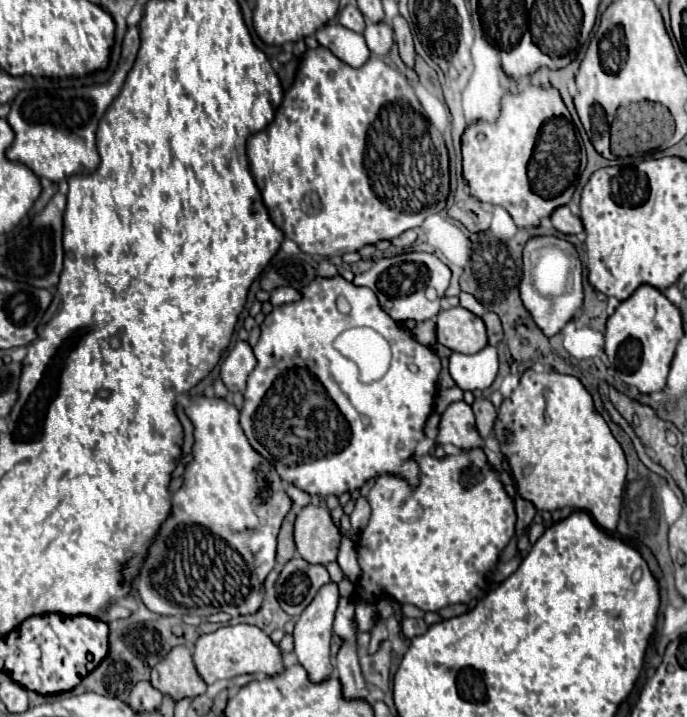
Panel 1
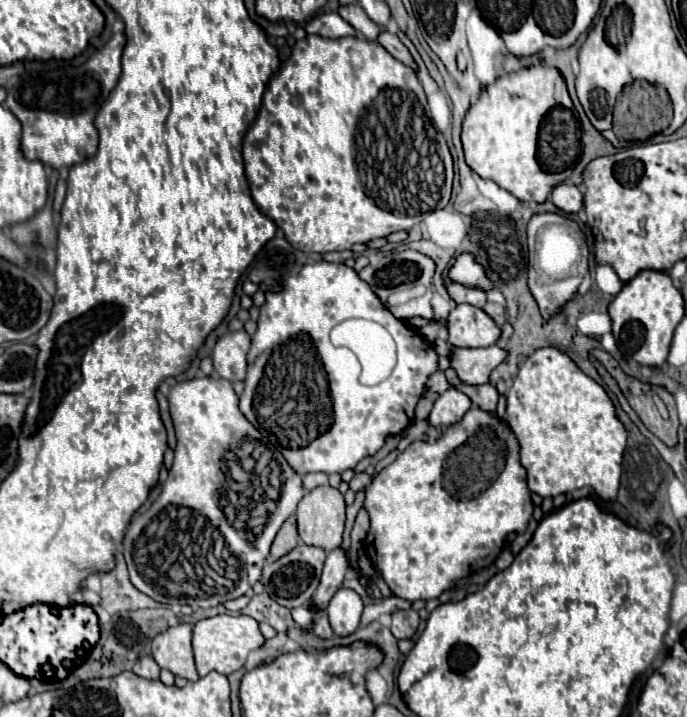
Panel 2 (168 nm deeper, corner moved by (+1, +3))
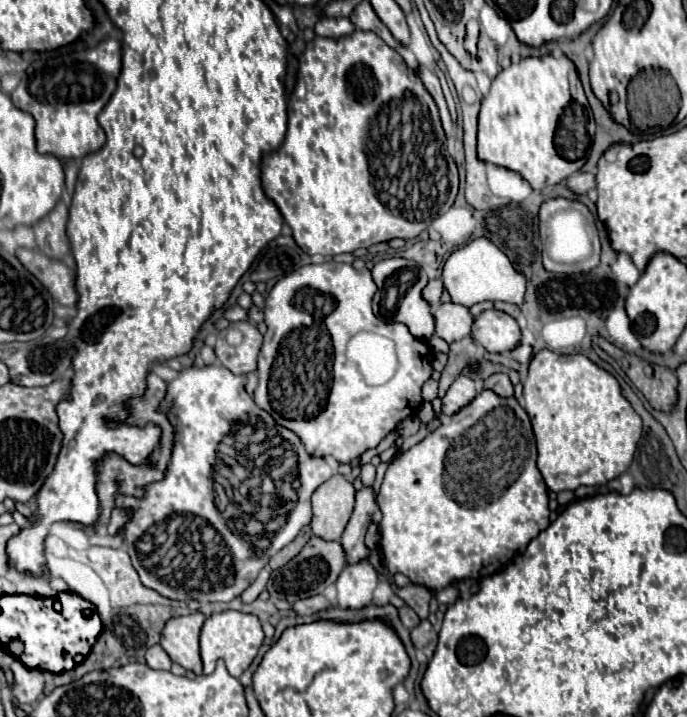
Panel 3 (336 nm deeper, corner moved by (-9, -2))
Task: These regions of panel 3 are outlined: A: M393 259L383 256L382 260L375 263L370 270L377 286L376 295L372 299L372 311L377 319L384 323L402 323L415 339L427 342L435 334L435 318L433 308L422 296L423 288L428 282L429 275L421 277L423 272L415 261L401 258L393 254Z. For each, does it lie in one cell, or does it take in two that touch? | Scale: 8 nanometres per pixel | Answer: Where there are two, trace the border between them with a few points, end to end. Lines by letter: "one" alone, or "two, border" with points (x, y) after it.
A: one

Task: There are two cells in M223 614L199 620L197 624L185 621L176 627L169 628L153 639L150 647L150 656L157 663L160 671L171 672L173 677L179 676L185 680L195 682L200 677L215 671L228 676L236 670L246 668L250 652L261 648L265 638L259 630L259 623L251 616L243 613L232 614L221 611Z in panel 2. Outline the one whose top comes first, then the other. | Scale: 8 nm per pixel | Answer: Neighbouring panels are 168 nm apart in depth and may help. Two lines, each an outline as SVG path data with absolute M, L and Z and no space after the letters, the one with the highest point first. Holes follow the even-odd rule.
M221 611L223 614L199 620L192 624L192 649L194 662L200 677L209 675L215 671L218 674L228 676L236 670L246 668L250 652L261 648L265 644L265 638L259 630L259 623L251 616L243 613L232 614Z
M182 621L176 627L156 636L151 643L150 651L150 656L160 671L169 671L173 677L179 676L191 682L199 680L192 649L191 622L185 624L185 621Z

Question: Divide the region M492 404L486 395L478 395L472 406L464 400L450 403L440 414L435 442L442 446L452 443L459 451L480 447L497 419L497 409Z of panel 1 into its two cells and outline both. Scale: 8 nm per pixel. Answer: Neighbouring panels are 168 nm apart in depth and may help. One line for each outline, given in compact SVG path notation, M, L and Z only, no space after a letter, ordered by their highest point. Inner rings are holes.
M478 395L472 403L475 416L475 423L480 437L485 438L493 431L495 419L497 419L497 409L492 405L490 398Z
M466 401L450 403L440 414L439 422L438 436L435 438L438 445L452 443L459 451L482 445L483 438L478 434L473 409Z

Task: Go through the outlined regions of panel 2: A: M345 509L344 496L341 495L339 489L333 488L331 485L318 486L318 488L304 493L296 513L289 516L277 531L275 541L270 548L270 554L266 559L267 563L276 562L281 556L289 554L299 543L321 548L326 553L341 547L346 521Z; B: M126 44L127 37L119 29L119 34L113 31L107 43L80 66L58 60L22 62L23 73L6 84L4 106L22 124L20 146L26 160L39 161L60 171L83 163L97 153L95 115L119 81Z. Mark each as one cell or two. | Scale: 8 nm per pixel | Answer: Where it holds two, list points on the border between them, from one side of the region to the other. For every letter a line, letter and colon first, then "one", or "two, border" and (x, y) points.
A: two, border (295, 514), (297, 534), (300, 542)
B: one

